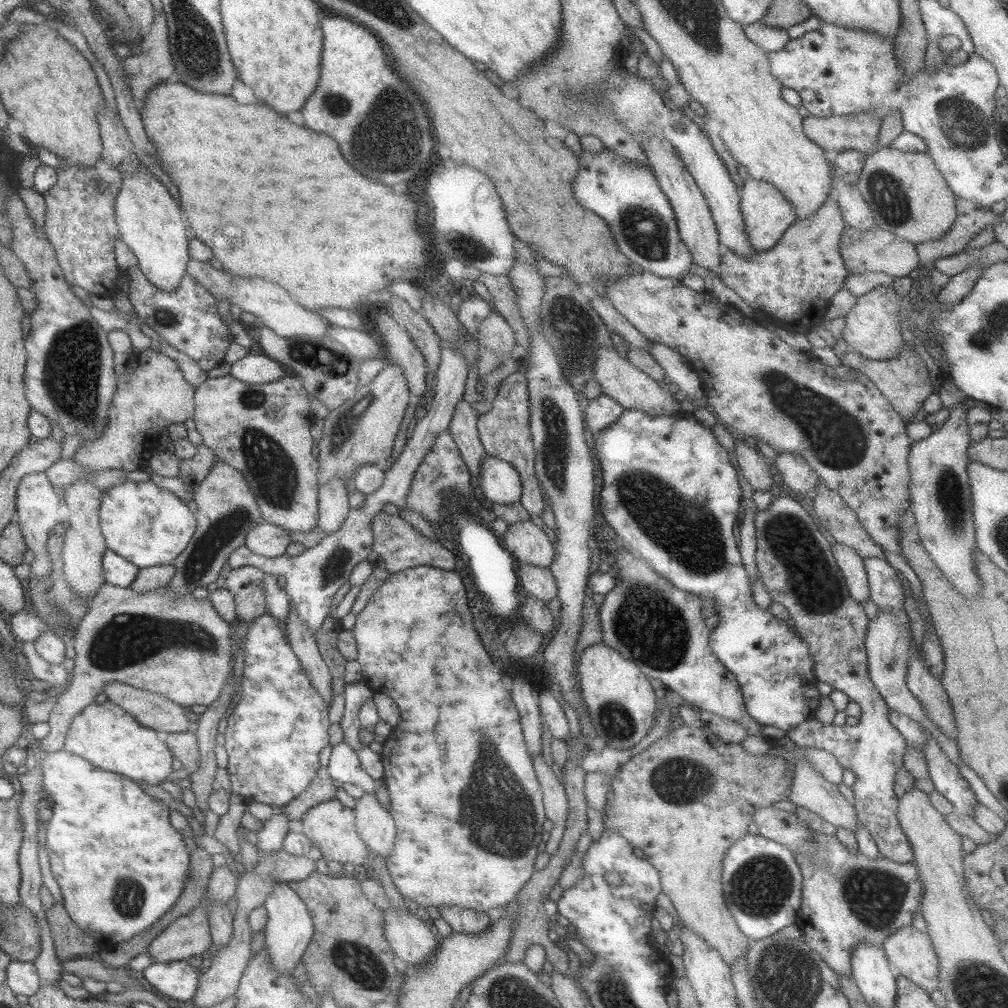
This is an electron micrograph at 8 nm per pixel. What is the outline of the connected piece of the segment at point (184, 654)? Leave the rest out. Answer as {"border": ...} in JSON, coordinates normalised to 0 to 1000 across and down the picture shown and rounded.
{"border":[[[103,576],[89,597],[88,605],[79,616],[71,636],[75,644],[75,652],[72,654],[73,665],[69,668],[64,687],[57,692],[49,710],[50,726],[34,738],[35,743],[48,748],[62,745],[73,711],[85,700],[93,697],[101,683],[111,677],[157,688],[183,702],[192,698],[206,700],[216,694],[224,675],[232,667],[229,653],[230,623],[228,618],[214,608],[207,592],[194,594],[189,589],[176,591],[172,585],[165,585],[164,582],[135,587],[130,582],[113,581]]]}

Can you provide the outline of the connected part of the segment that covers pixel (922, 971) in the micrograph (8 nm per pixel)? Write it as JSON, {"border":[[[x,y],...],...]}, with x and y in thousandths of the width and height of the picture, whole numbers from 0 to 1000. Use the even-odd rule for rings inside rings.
{"border":[[[901,918],[880,929],[875,938],[895,968],[922,985],[932,980],[932,952],[920,925]]]}

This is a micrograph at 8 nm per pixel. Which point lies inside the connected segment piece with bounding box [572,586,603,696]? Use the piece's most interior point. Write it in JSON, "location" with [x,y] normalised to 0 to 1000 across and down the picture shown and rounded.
{"location":[586,627]}

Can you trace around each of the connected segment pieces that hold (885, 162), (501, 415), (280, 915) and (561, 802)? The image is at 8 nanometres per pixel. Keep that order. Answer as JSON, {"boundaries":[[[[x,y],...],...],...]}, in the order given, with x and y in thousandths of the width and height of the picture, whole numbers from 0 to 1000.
{"boundaries":[[[[876,146],[860,155],[850,187],[864,205],[868,221],[894,237],[911,242],[933,236],[945,224],[948,194],[918,151],[895,151]]],[[[507,370],[495,381],[495,387],[488,400],[488,407],[474,414],[473,428],[481,447],[485,451],[504,457],[515,468],[519,482],[516,500],[526,511],[537,512],[542,492],[537,484],[537,478],[531,471],[531,446],[525,422],[525,391],[521,371]]],[[[284,875],[271,877],[262,900],[266,904],[262,921],[263,938],[271,956],[271,963],[279,969],[290,967],[292,959],[302,949],[304,939],[308,937],[313,924],[309,907],[296,887]]],[[[537,748],[529,754],[531,767],[539,786],[541,809],[549,815],[549,822],[543,828],[539,843],[547,849],[552,847],[562,821],[563,793],[561,779],[557,778],[548,761],[544,760]]]]}

